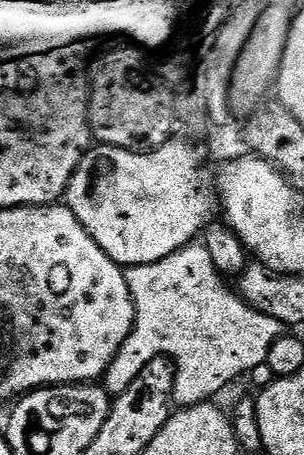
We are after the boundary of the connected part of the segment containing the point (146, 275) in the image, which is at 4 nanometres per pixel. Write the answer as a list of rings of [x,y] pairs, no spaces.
[[[206,245],[183,246],[160,262],[130,267],[126,275],[135,305],[135,327],[107,369],[105,389],[112,396],[125,392],[125,388],[141,376],[141,370],[147,364],[158,358],[169,358],[175,364],[174,405],[179,408],[200,406],[203,402],[215,400],[230,382],[237,381],[242,374],[250,375],[258,366],[264,365],[273,346],[284,337],[283,323],[254,310],[232,287],[231,291],[226,286],[228,283],[213,264],[213,256],[209,256]]]

